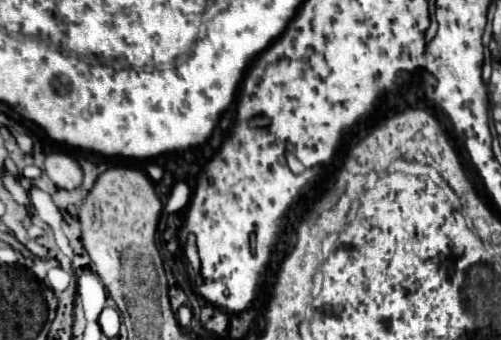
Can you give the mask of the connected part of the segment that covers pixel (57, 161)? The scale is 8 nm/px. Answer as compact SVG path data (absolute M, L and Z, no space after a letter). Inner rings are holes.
M49 153L45 159L45 173L61 189L77 189L83 181L81 165L65 153Z

